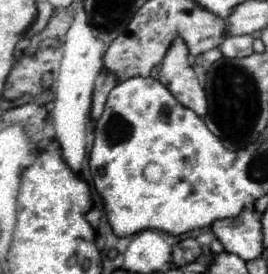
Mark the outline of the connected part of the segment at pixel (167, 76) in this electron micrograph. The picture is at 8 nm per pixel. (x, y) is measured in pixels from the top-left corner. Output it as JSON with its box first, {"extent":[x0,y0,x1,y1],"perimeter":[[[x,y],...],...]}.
{"extent":[160,40,208,118],"perimeter":[[[174,40],[160,66],[160,82],[176,96],[180,104],[194,110],[200,118],[208,112],[204,88],[200,86],[194,68],[188,64],[188,48],[182,40]]]}

